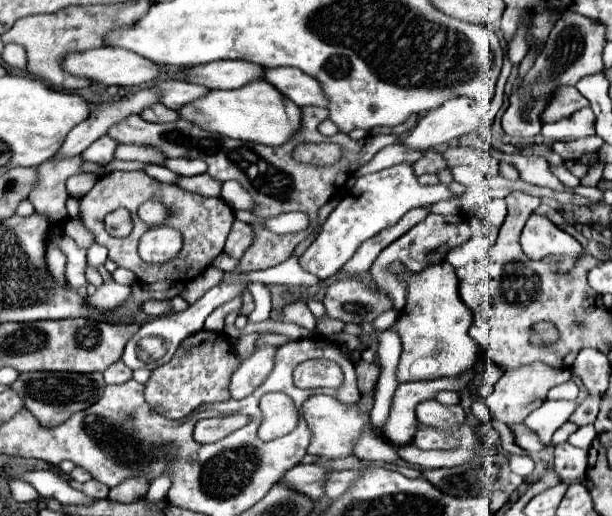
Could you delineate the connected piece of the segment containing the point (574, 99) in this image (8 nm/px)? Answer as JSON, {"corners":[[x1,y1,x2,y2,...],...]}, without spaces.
{"corners":[[562,86,552,92,552,98,548,100,540,120,542,120,542,124,558,122,566,116,572,116,576,110,580,110,584,106,588,106,588,100,574,86]]}

